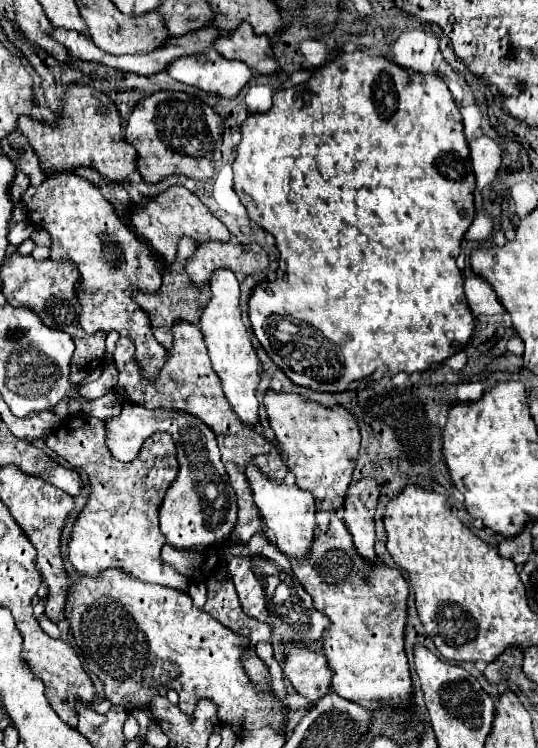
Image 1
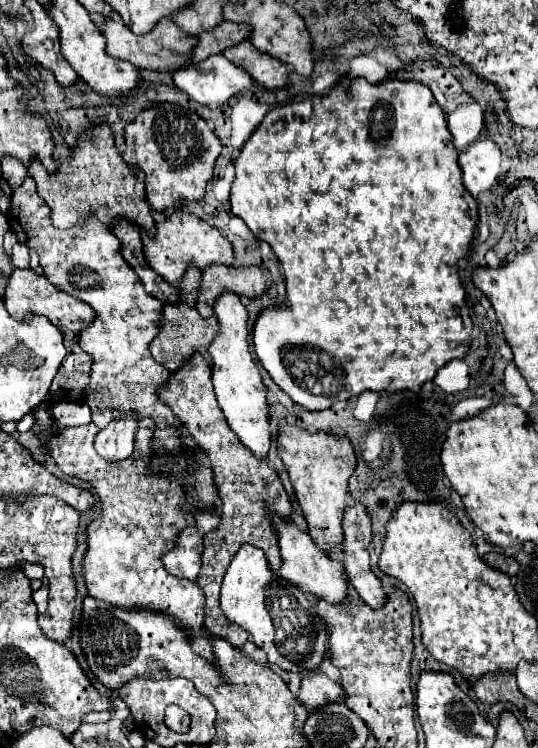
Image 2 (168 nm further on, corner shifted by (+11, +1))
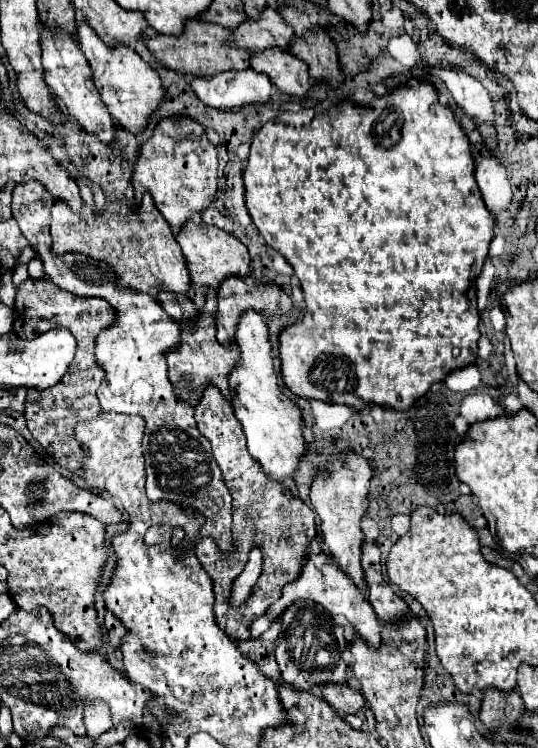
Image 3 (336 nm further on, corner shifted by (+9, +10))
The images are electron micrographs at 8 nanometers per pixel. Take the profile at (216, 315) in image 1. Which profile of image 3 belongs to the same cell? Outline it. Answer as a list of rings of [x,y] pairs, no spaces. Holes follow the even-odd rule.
[[[245,309],[239,315],[235,343],[239,345],[239,353],[241,353],[241,361],[229,373],[229,379],[233,379],[231,405],[235,409],[235,417],[243,425],[243,433],[247,437],[247,449],[251,457],[261,463],[263,471],[269,477],[283,481],[285,477],[295,475],[299,455],[305,453],[301,413],[297,405],[291,403],[291,399],[287,399],[279,389],[277,375],[273,369],[271,345],[267,339],[267,325],[257,311]]]

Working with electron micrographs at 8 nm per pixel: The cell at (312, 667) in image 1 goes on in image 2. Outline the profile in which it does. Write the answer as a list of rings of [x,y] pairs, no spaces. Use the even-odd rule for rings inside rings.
[[[303,672],[299,700],[309,710],[315,710],[317,706],[325,706],[325,702],[345,700],[345,690],[341,690],[341,686],[329,680],[323,672]]]

